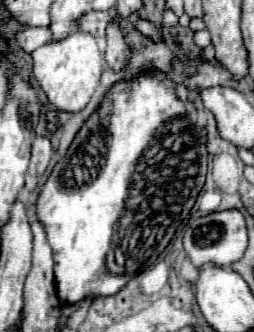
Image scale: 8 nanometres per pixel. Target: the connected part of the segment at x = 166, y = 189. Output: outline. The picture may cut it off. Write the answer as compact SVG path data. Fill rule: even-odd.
M147 72L131 82L121 80L111 88L111 92L105 96L101 108L89 116L85 126L77 132L73 144L69 146L65 158L61 158L53 172L49 174L45 186L39 192L39 198L35 202L35 216L41 222L41 226L47 232L47 240L53 248L53 260L55 260L55 284L57 284L57 294L63 304L77 304L85 298L99 298L99 296L113 296L117 294L135 274L151 266L157 256L165 250L165 246L171 242L177 226L181 220L189 214L189 210L195 204L197 194L201 192L205 184L205 174L207 174L207 148L205 148L205 130L197 128L195 122L191 120L191 114L187 112L187 104L175 94L175 86L169 82L167 74L163 72Z

